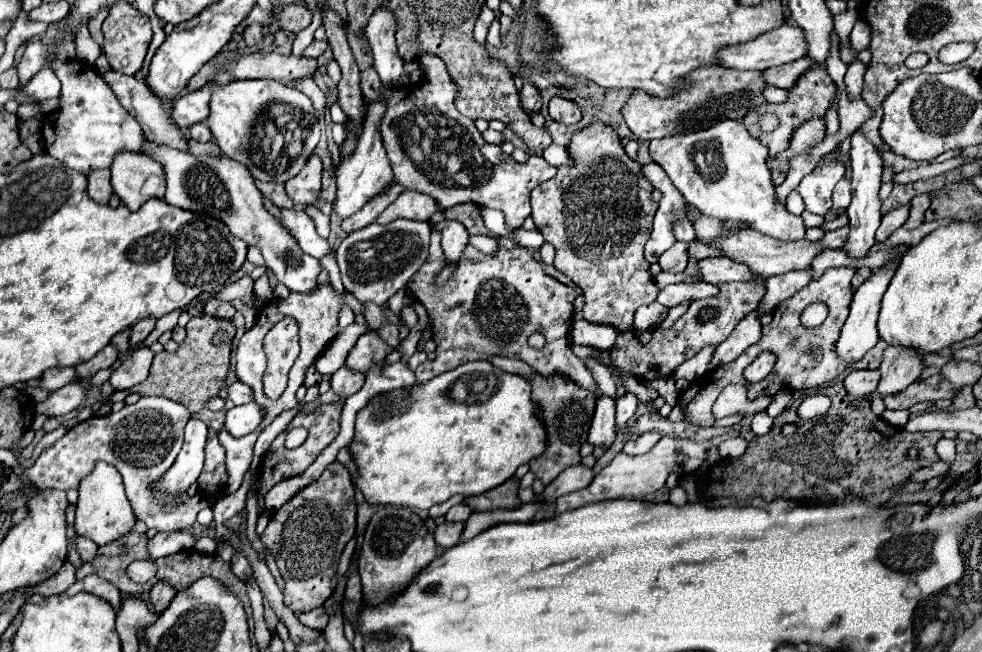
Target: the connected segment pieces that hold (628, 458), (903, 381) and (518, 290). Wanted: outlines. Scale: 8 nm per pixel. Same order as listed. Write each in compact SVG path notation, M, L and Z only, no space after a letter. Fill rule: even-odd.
M662 437L644 455L632 457L632 455L626 455L626 453L618 453L614 457L614 461L608 467L604 467L586 489L580 489L580 491L574 491L574 493L568 493L568 495L560 497L554 503L556 513L564 513L568 509L576 509L576 507L582 507L582 505L588 505L588 503L606 501L606 499L640 499L640 497L652 495L652 493L656 493L658 489L664 487L664 483L666 483L666 479L668 479L670 473L674 473L674 471L678 475L682 475L682 473L684 475L694 473L694 471L698 471L698 467L706 459L708 459L708 465L714 465L720 459L718 447L712 441L696 443L696 441L690 441L690 439Z
M888 347L884 351L884 359L880 365L882 379L880 379L876 391L880 393L880 397L896 395L896 393L904 391L908 385L912 385L920 377L922 369L924 369L924 365L922 365L918 353L908 353L906 349Z
M432 231L430 259L406 285L414 299L426 307L434 329L432 339L438 345L436 359L428 361L428 365L418 365L416 381L428 381L468 361L502 355L510 359L522 359L538 373L564 373L578 385L596 389L590 371L572 353L566 339L566 329L572 323L574 311L572 301L576 297L572 287L566 287L560 281L548 277L542 271L542 265L524 247L514 247L510 251L500 249L496 255L484 255L472 245L464 247L460 259L456 261L454 273L444 285L438 287L434 285L434 279L448 265L440 242L440 232ZM538 325L542 325L546 347L536 351L526 343L526 339L530 333L538 331Z

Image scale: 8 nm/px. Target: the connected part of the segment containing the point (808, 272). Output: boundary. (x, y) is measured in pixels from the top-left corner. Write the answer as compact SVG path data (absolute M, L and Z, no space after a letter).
M812 267L798 269L798 271L788 271L788 273L770 277L766 281L766 295L764 295L762 303L758 305L760 315L772 313L772 309L776 309L776 305L780 301L786 301L788 297L792 297L794 293L798 293L810 281L812 281Z

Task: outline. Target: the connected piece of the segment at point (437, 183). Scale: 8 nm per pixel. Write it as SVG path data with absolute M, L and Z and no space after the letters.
M422 53L418 59L422 59L422 65L426 67L420 85L384 89L372 67L360 73L364 103L386 103L386 113L382 115L378 129L396 181L404 189L434 197L444 209L458 203L478 203L500 209L508 229L522 227L524 219L530 215L530 191L552 179L556 167L536 155L530 155L526 163L516 163L512 155L506 155L500 149L500 145L486 143L474 121L460 115L454 107L456 85L448 77L444 63L428 53Z

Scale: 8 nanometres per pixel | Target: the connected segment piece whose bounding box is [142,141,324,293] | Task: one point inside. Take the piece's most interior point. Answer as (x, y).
(214, 185)

